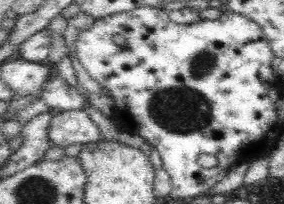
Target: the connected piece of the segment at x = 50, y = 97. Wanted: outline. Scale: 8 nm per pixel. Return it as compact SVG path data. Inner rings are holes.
M54 70L48 83L42 89L41 99L49 105L52 112L85 110L90 105L86 97L70 87Z

